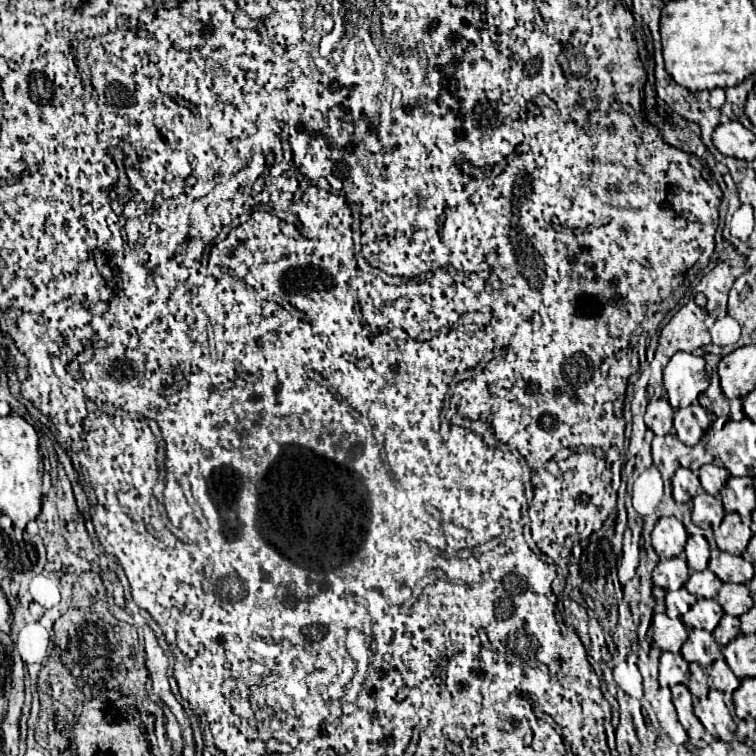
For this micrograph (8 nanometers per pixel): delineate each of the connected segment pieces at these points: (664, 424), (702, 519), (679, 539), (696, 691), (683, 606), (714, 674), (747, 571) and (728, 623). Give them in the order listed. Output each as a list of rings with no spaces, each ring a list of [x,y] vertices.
[[[653,398],[649,400],[645,424],[649,430],[653,430],[657,436],[665,436],[673,428],[673,408],[665,398]]]
[[[701,492],[693,498],[693,520],[699,528],[713,528],[719,526],[723,520],[725,510],[721,502],[715,496],[707,496],[707,492]]]
[[[659,518],[653,532],[651,542],[659,558],[675,558],[683,552],[687,542],[687,530],[677,518]]]
[[[692,662],[689,664],[689,683],[688,689],[696,697],[706,696],[709,693],[708,678],[699,664]]]
[[[685,587],[680,588],[677,591],[669,591],[665,597],[666,614],[672,617],[672,612],[675,611],[677,614],[686,611],[689,606],[692,606],[697,601],[696,597],[693,596]]]
[[[724,658],[718,659],[706,667],[705,673],[709,677],[711,689],[732,694],[741,684],[741,681],[733,674]]]
[[[719,552],[717,558],[711,558],[709,570],[715,572],[723,582],[745,584],[753,578],[753,564],[741,556],[733,556],[727,552]]]
[[[723,616],[723,620],[719,622],[719,626],[713,632],[713,638],[717,640],[719,646],[725,646],[727,642],[731,642],[735,636],[739,634],[739,618],[735,616]]]

